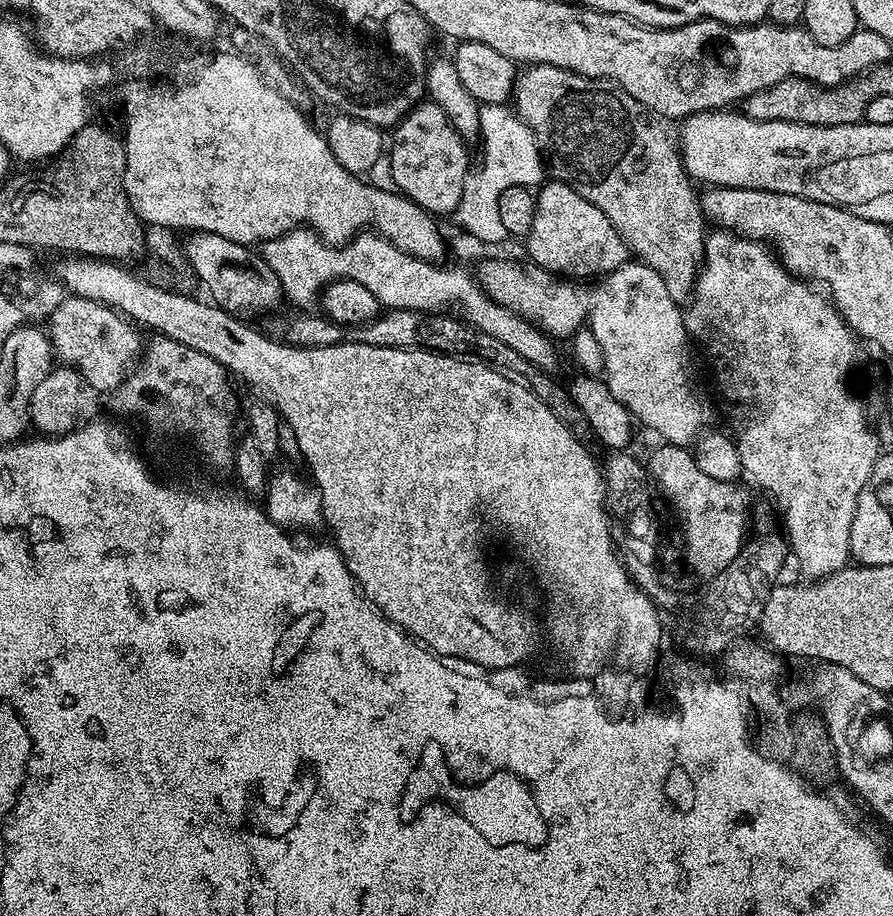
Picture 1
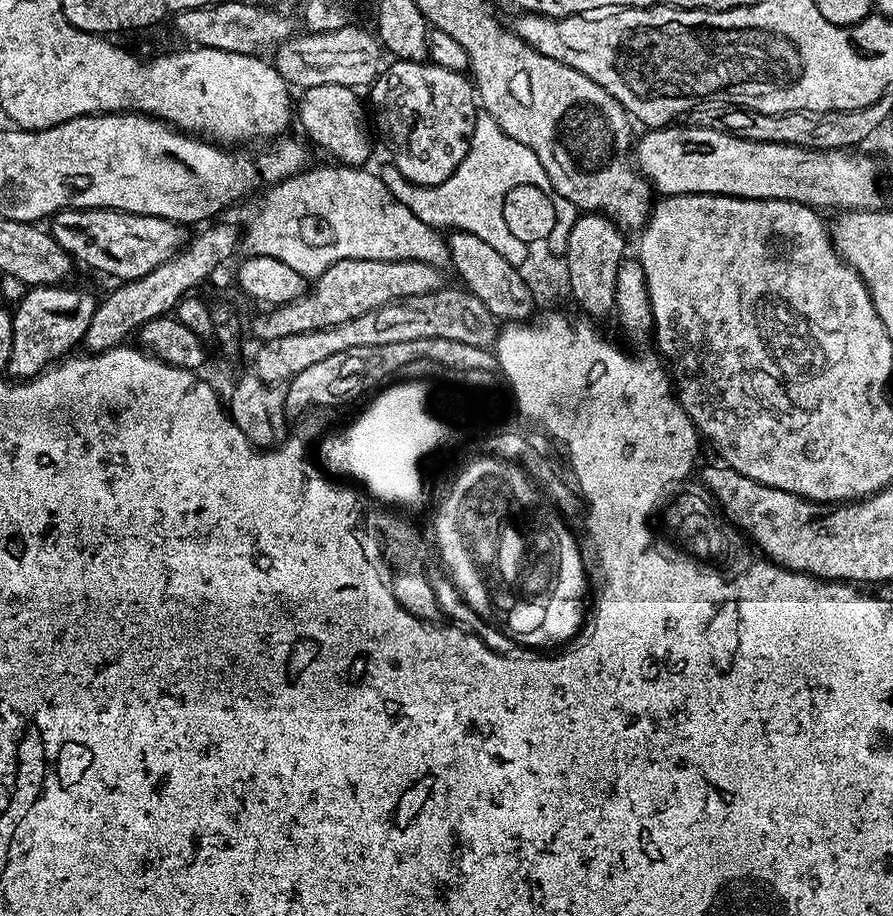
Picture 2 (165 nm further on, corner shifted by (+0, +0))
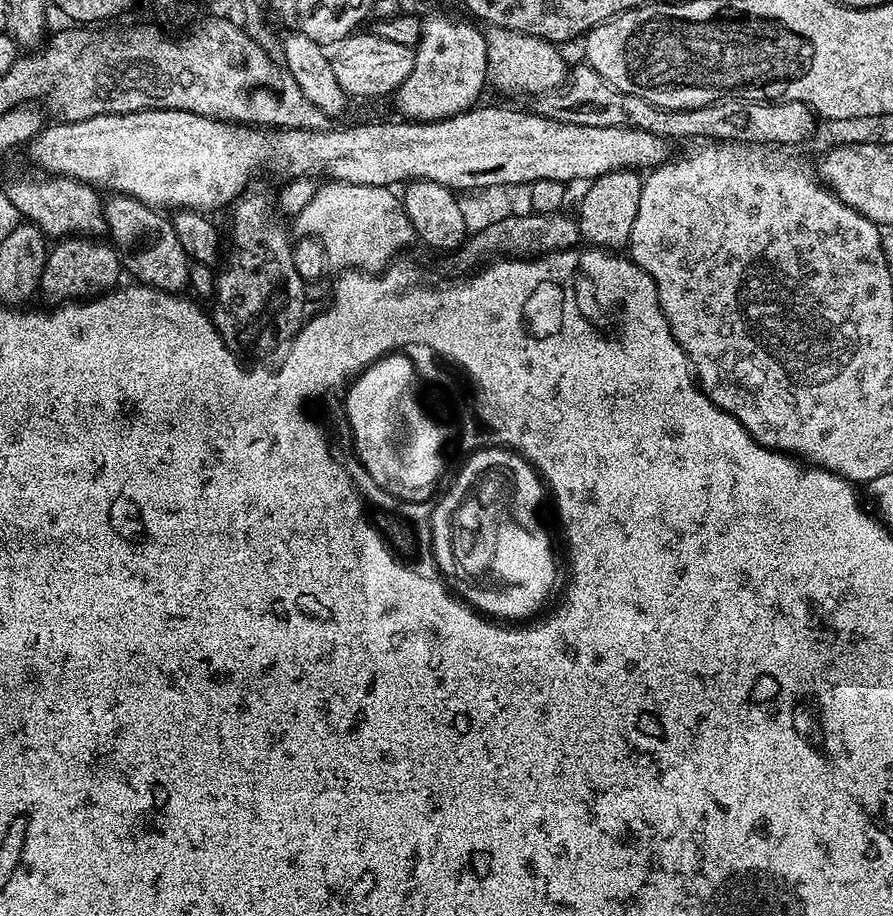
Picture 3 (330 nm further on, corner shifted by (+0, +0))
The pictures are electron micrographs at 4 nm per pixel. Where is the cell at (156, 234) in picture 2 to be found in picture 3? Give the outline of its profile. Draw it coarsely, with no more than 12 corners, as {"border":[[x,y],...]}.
{"border":[[39,170],[4,189],[45,237],[106,227],[97,189]]}

